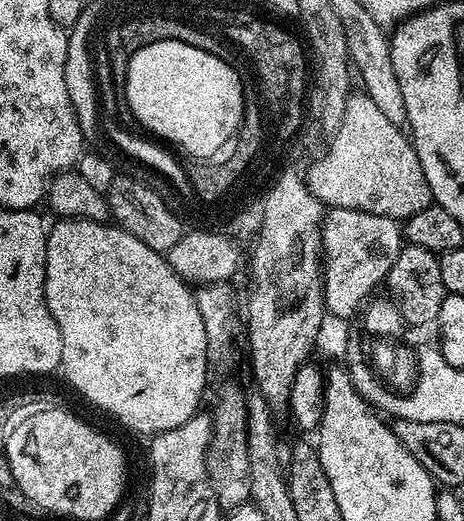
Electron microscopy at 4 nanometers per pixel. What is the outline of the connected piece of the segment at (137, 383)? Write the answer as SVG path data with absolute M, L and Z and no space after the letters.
M58 219L57 225L50 227L47 232L47 254L45 255L45 301L47 306L53 307L54 316L57 316L58 325L64 336L65 368L68 376L86 396L92 396L98 404L117 412L117 422L126 424L135 432L149 432L156 434L166 432L175 426L183 426L192 416L198 415L201 404L201 395L205 392L205 375L209 372L211 359L208 352L207 333L204 329L203 316L199 312L196 298L190 285L181 280L171 270L168 259L162 253L151 250L135 234L126 228L114 226L112 223L101 223L86 219Z

